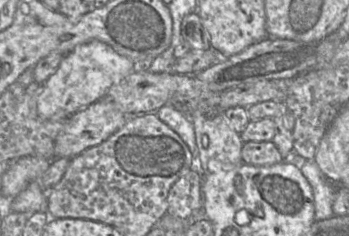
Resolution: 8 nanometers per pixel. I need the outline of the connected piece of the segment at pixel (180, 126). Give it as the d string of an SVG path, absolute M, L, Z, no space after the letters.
M164 105L155 112L156 116L174 130L188 146L192 154L192 163L190 170L203 176L198 148L196 145L196 136L194 126L189 116L186 116L175 110L172 106Z

